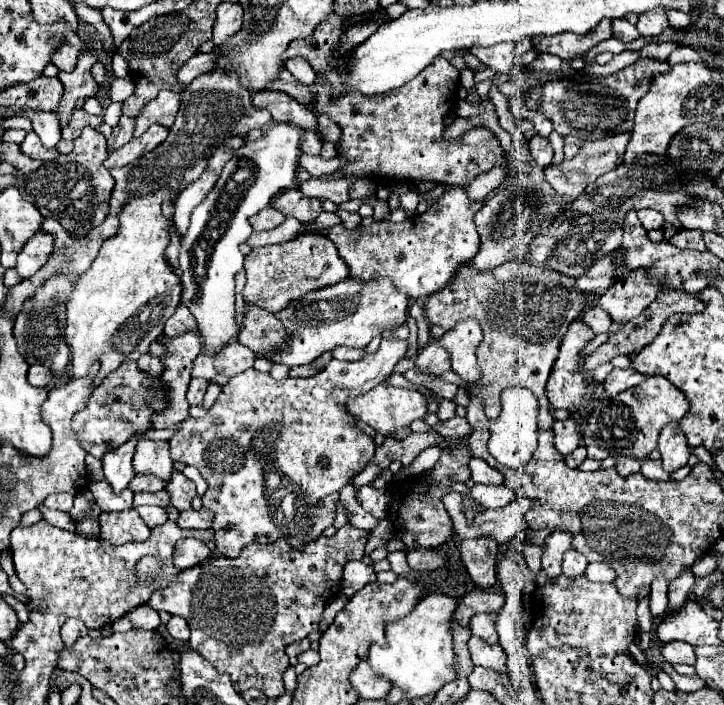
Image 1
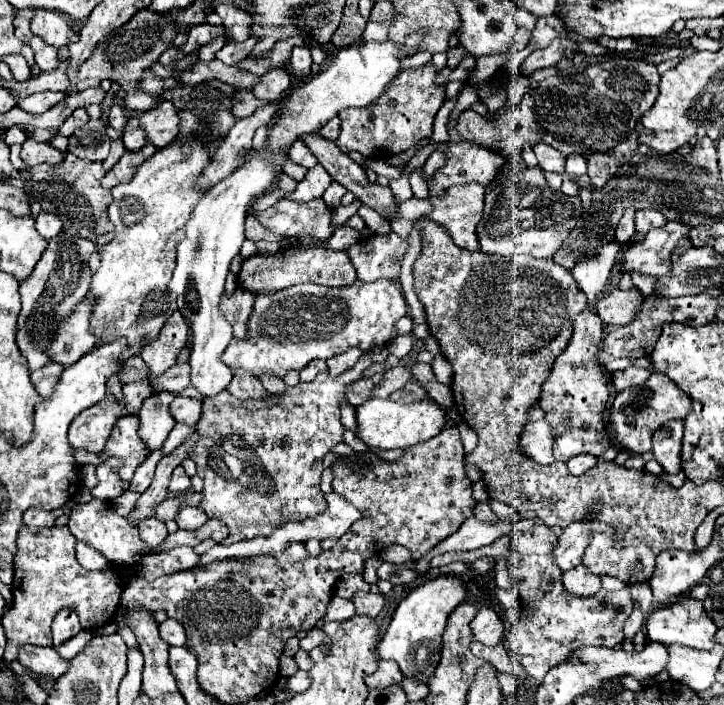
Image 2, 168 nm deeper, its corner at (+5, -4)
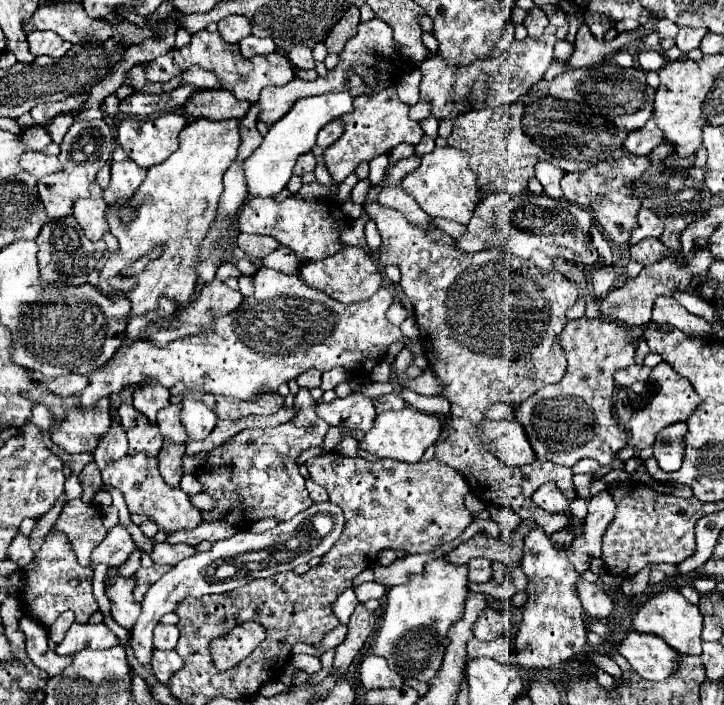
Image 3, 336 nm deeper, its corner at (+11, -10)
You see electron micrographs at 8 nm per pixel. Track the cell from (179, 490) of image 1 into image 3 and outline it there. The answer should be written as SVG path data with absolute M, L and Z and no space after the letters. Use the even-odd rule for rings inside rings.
M171 440L163 442L163 448L159 452L159 470L165 482L171 486L179 486L179 480L183 476L183 464L181 464L183 454L185 444L175 444Z

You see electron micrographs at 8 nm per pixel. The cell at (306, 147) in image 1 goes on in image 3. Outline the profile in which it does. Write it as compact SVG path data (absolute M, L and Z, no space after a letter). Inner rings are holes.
M313 152L301 154L301 156L299 156L299 160L297 160L297 164L295 164L295 168L293 168L293 174L303 176L305 172L313 172L313 170L315 170L315 166L317 166L317 160L315 160Z

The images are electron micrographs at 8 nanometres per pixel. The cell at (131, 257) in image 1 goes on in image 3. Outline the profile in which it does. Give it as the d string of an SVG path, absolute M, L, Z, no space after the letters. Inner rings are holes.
M195 120L181 132L181 146L159 166L151 166L145 182L135 192L133 200L117 202L109 206L109 226L113 236L119 240L119 252L111 254L101 270L99 290L107 296L113 294L113 288L107 284L111 276L119 276L121 270L157 246L163 246L161 258L147 264L147 268L133 276L137 286L125 296L131 300L131 316L145 314L157 308L159 296L169 296L179 302L179 306L189 304L197 274L193 268L199 258L199 244L209 232L211 222L217 214L217 202L223 192L223 174L237 158L237 148L241 144L239 120Z

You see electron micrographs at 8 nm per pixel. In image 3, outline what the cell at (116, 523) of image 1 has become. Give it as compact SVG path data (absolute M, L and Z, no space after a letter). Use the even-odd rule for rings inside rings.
M81 498L69 500L63 506L57 522L53 524L53 532L65 534L81 566L89 566L91 550L105 538L99 508L95 504L85 504Z

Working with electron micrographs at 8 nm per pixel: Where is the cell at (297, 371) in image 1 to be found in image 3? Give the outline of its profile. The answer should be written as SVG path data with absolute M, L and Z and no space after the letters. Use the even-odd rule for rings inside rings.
M305 370L299 378L297 378L301 388L317 388L321 384L321 372L319 370Z

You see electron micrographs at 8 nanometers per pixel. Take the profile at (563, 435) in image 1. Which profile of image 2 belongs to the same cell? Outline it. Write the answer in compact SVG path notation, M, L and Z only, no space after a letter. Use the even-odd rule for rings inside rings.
M547 420L529 422L527 430L523 432L523 438L519 438L519 448L533 458L539 464L551 464L555 462L553 456L553 428Z

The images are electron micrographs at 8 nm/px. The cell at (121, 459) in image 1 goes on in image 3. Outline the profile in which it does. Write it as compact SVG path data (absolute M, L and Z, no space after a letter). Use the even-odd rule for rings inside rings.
M137 412L137 424L133 430L127 432L127 438L129 438L129 454L145 452L157 456L163 446L161 432L155 432L155 426L151 426L147 416L141 412Z

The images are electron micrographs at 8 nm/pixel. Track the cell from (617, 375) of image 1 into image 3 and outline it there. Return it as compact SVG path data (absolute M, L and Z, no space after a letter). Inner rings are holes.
M633 364L633 366L629 366L629 368L621 368L621 370L617 370L617 372L615 372L615 382L617 382L619 386L629 386L629 384L647 380L649 374L651 374L651 368Z

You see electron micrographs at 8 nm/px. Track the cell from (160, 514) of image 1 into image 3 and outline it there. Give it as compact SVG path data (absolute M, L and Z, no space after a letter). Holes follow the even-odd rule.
M155 544L155 550L151 552L151 558L155 564L169 564L169 566L175 566L177 562L189 558L195 554L195 548L193 546L187 546L187 544Z

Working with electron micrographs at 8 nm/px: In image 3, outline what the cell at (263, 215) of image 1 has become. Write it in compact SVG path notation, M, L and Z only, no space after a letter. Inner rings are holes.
M239 234L237 244L247 256L255 256L255 258L265 258L273 250L281 248L281 244L275 238L257 236L257 234Z

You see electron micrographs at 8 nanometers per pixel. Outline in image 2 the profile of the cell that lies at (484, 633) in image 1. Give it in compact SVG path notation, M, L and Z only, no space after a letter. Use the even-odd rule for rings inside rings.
M491 608L479 610L479 614L471 622L471 630L473 630L473 640L485 646L495 646L503 638L503 622Z

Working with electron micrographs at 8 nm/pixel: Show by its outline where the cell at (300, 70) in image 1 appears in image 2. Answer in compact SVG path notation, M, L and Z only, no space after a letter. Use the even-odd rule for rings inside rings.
M295 48L293 50L293 56L289 60L289 72L295 76L295 78L305 78L311 74L311 54L309 54L309 48Z

